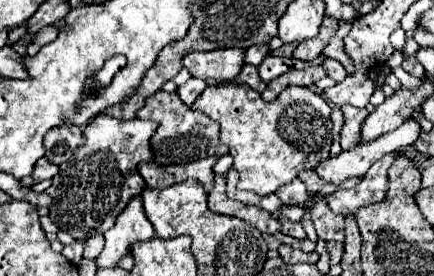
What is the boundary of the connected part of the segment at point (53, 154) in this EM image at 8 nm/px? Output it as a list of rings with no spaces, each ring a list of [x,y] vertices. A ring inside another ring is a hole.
[[[75,125],[55,127],[45,137],[45,149],[47,149],[45,157],[51,163],[59,165],[59,163],[67,161],[81,143],[83,143],[83,133],[79,127],[75,127]]]

